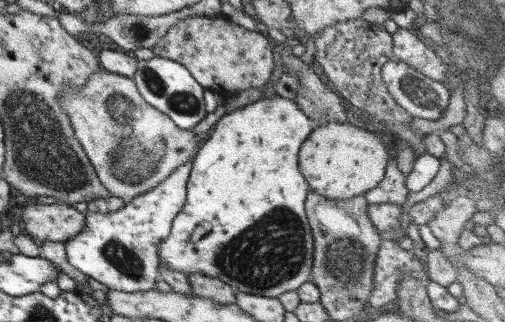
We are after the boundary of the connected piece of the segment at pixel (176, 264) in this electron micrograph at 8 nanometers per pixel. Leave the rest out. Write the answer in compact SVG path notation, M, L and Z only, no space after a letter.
M278 95L248 103L219 118L192 160L185 185L185 202L174 216L169 234L158 243L158 266L165 263L185 275L204 273L234 290L264 297L276 298L308 282L313 237L303 205L309 187L296 167L296 157L313 128L313 121L296 109L296 103Z

